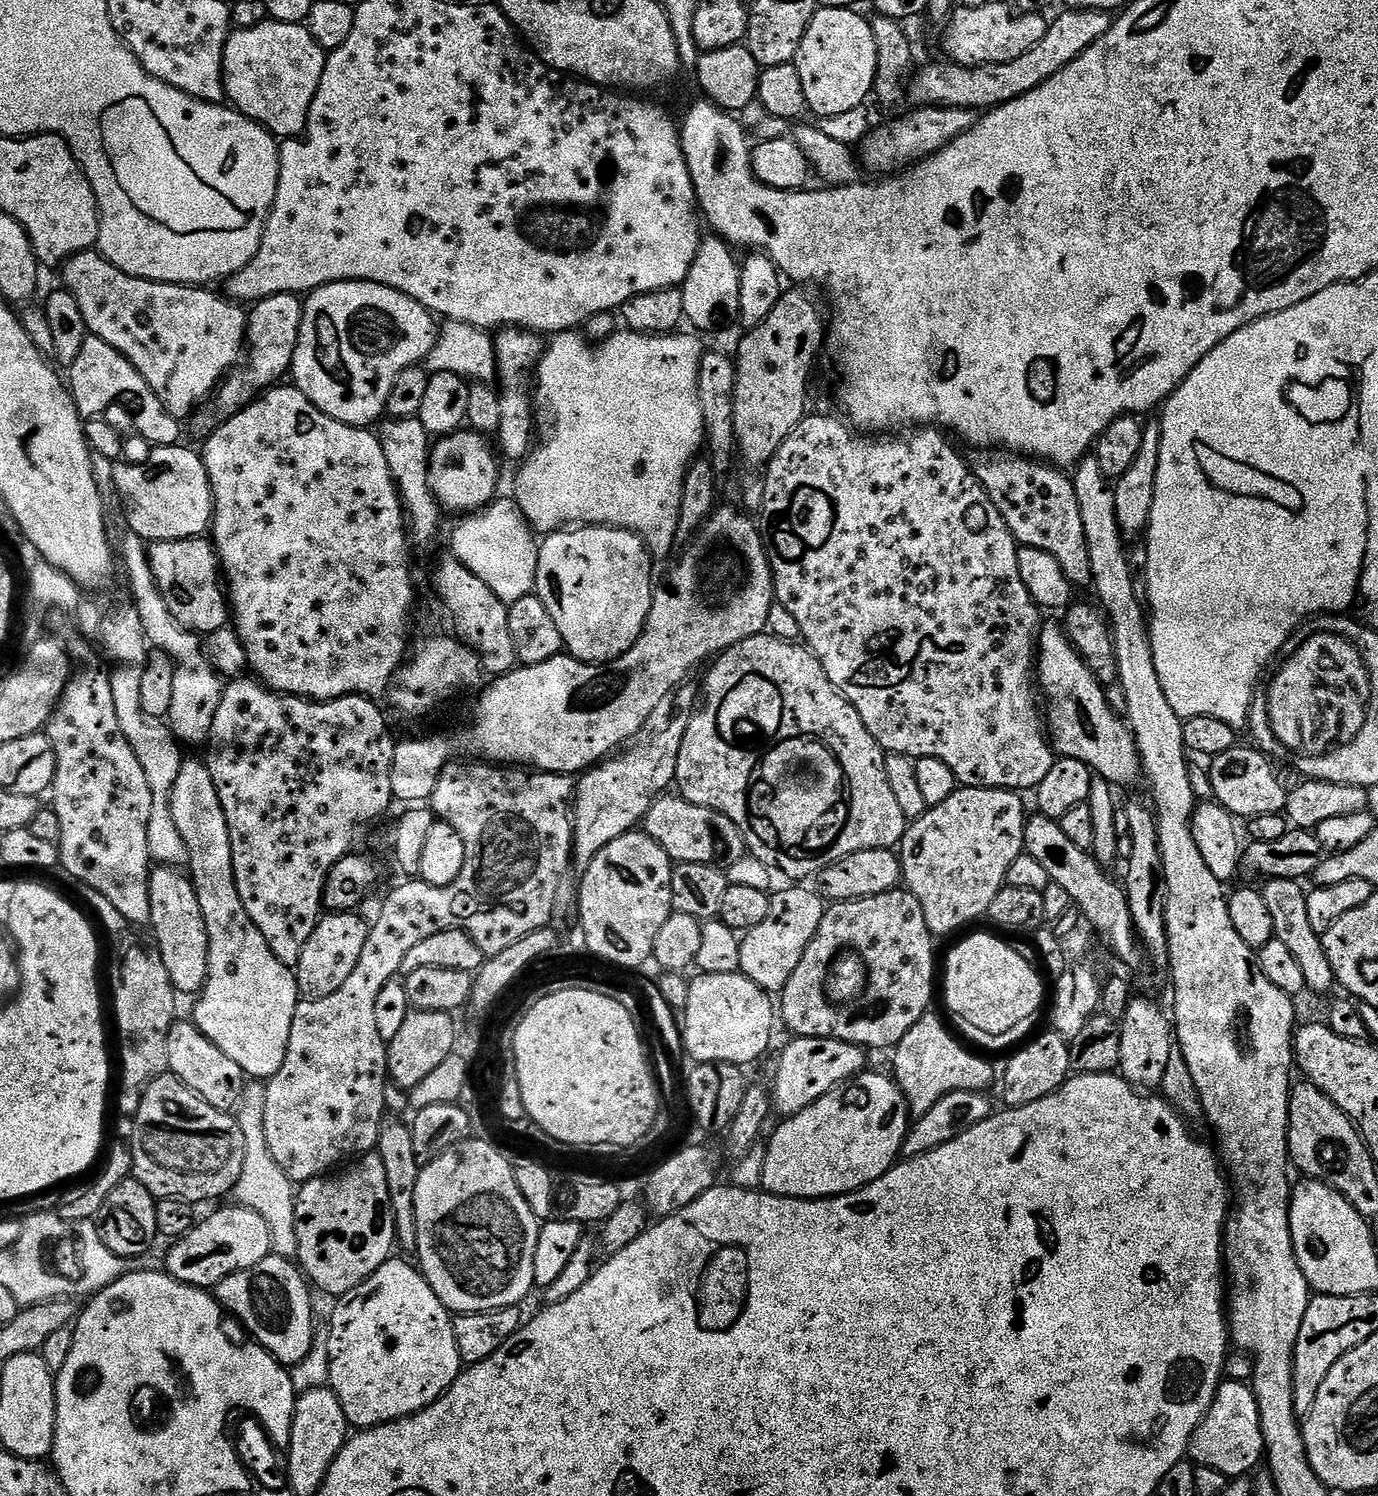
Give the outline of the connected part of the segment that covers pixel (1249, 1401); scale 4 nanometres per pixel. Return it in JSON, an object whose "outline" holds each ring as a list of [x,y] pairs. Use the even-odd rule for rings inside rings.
{"outline":[[[1225,1379],[1221,1383],[1219,1390],[1214,1394],[1214,1402],[1210,1406],[1206,1418],[1202,1418],[1198,1430],[1194,1430],[1194,1434],[1190,1438],[1187,1455],[1190,1457],[1193,1465],[1209,1468],[1210,1470],[1218,1470],[1218,1474],[1226,1474],[1229,1478],[1247,1477],[1249,1475],[1247,1472],[1253,1471],[1252,1473],[1255,1473],[1257,1471],[1255,1468],[1259,1464],[1261,1467],[1265,1454],[1260,1411],[1258,1410],[1256,1396],[1252,1392],[1251,1387],[1243,1379]]]}

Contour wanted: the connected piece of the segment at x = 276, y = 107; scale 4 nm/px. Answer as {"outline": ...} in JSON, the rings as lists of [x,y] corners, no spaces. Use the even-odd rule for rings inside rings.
{"outline":[[[269,18],[258,26],[236,28],[232,35],[229,36],[226,42],[226,50],[224,51],[224,95],[230,101],[231,107],[242,115],[249,116],[252,120],[264,125],[273,136],[277,138],[299,138],[304,135],[304,127],[308,125],[308,111],[314,102],[314,94],[318,94],[318,86],[322,82],[325,59],[326,53],[324,49],[318,46],[318,42],[314,42],[314,38],[308,33],[304,24],[287,24],[286,22],[278,22]]]}

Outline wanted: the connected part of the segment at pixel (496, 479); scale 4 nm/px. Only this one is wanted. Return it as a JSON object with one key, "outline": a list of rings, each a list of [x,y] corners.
{"outline":[[[461,430],[441,436],[432,444],[430,486],[445,513],[471,514],[497,499],[496,487],[500,484],[501,461],[494,450],[492,453],[488,440],[487,435],[475,430]]]}

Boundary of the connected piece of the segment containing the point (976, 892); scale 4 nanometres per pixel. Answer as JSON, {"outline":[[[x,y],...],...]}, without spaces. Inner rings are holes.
{"outline":[[[957,787],[946,802],[929,808],[924,815],[909,823],[898,845],[900,875],[907,891],[918,898],[922,914],[926,914],[926,926],[933,937],[948,936],[959,928],[975,922],[987,913],[994,894],[1006,883],[1006,870],[1024,852],[1024,831],[1028,825],[1024,799],[1011,788],[965,788]]]}

